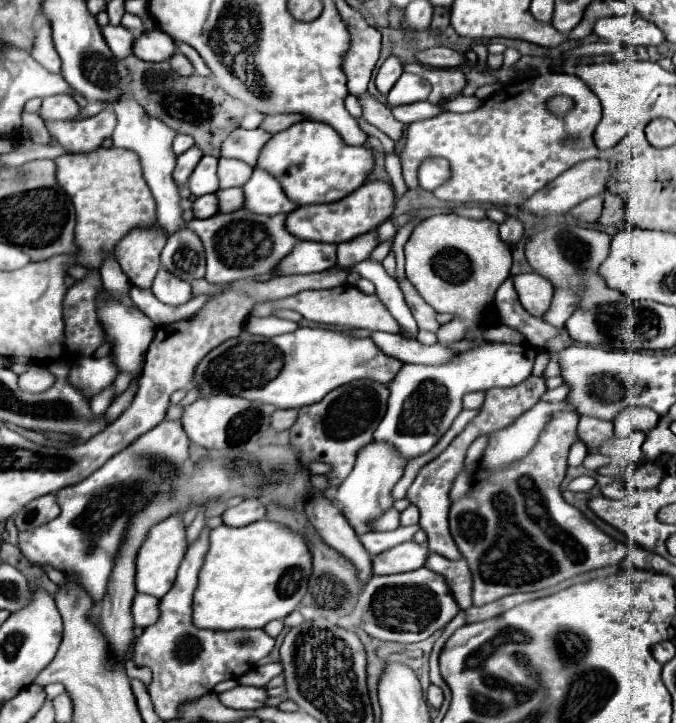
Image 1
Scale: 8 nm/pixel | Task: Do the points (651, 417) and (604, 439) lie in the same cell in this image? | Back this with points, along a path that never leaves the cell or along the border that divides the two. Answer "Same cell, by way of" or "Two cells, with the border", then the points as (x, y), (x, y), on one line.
Two cells, with the border (613, 421), (613, 433), (617, 439), (627, 438), (628, 436), (631, 436), (635, 431), (647, 431)

